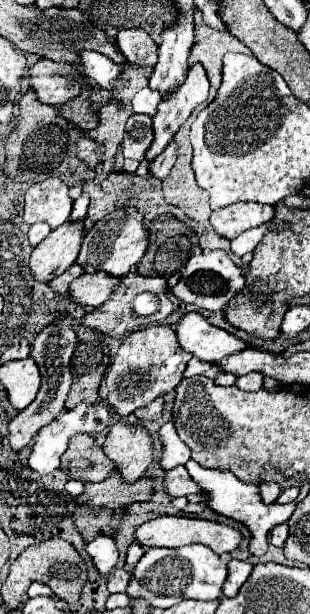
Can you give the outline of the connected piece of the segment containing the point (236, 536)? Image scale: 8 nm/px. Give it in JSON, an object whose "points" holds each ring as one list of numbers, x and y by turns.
{"points":[[161,516,155,520,149,520,145,524,141,524,141,528,135,532,135,542,141,544,143,548,153,548,153,546,161,546,161,548,181,548,185,544,205,544,209,548,215,550,215,554,229,554,233,552,239,542,241,542,241,534,227,526,227,524,219,524,219,522,209,522,209,520,199,520,199,518,187,518,187,516]]}

